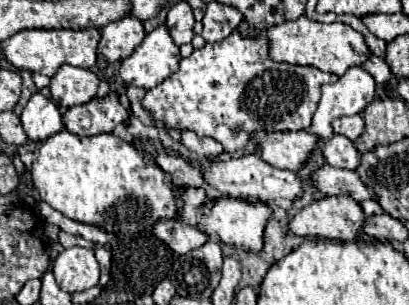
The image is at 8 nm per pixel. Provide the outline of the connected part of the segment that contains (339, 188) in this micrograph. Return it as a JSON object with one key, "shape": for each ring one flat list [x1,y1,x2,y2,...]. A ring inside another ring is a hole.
{"shape":[[324,165,314,175,316,187,322,195,352,195,356,201,376,199,376,191,360,181,360,175,350,169,336,169]]}

